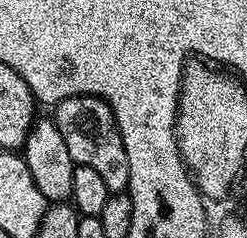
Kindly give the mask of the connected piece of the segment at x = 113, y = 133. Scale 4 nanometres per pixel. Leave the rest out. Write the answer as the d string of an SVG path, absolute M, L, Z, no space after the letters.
M67 97L54 106L53 119L64 136L75 165L87 166L98 172L112 193L126 192L129 161L110 107L100 97Z

